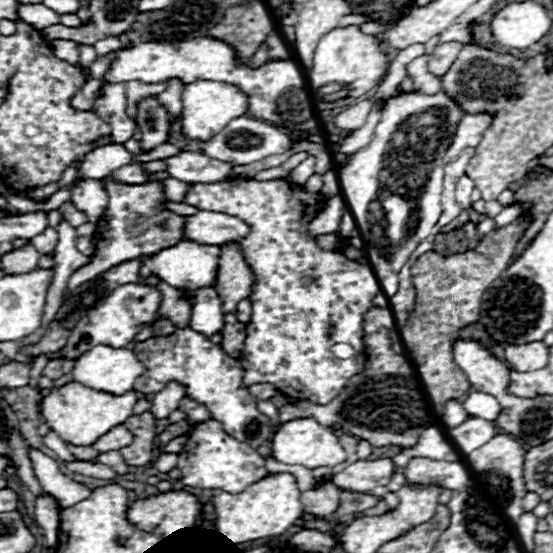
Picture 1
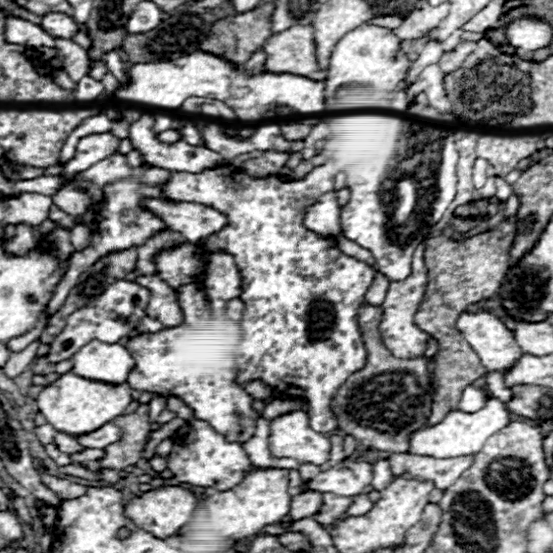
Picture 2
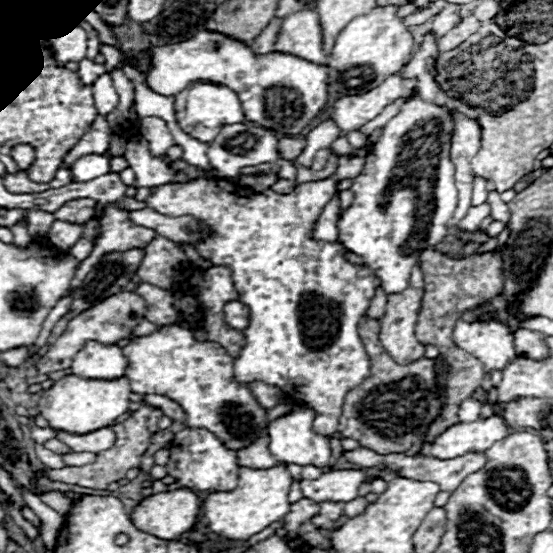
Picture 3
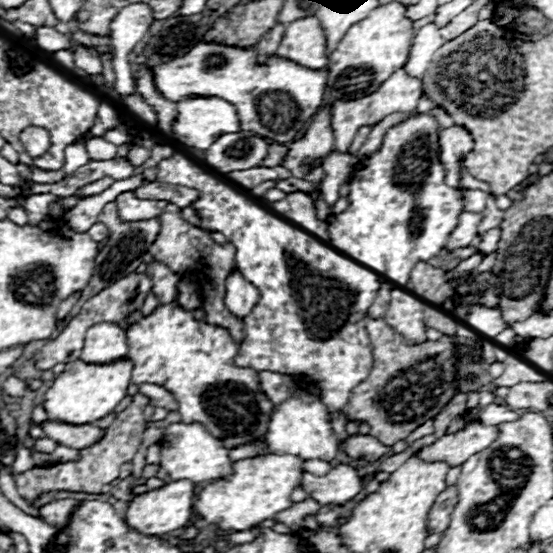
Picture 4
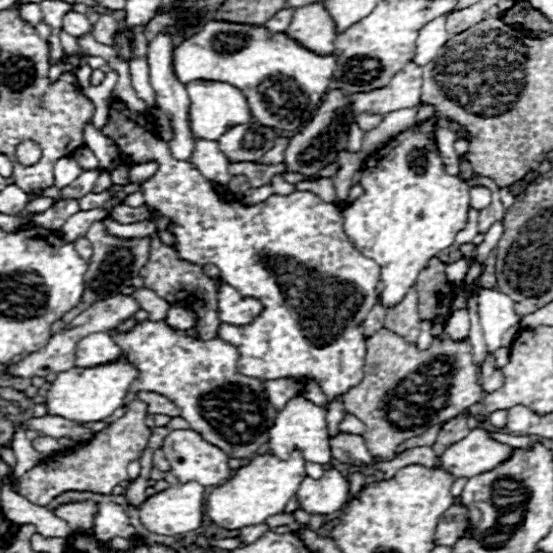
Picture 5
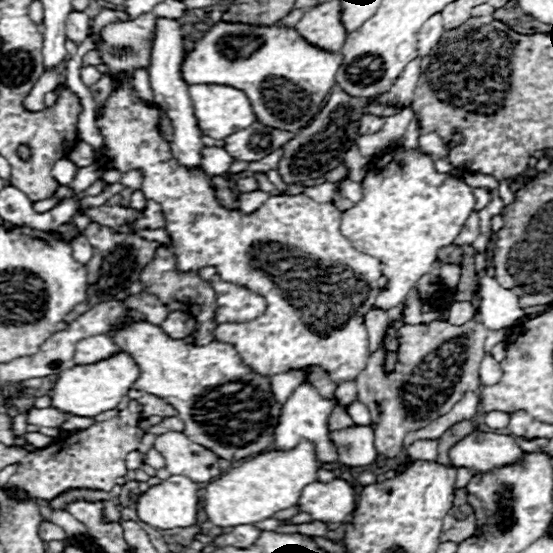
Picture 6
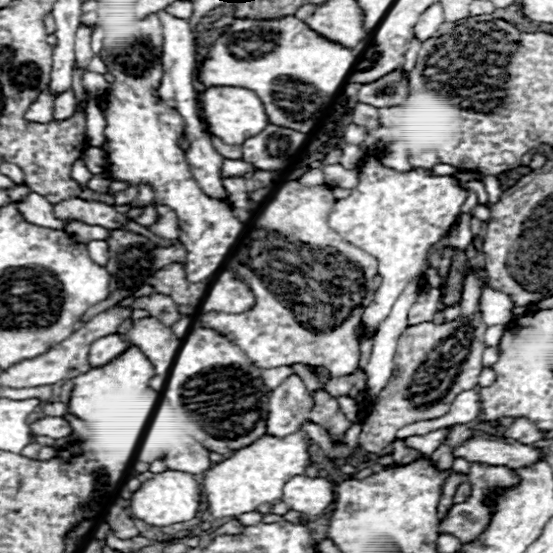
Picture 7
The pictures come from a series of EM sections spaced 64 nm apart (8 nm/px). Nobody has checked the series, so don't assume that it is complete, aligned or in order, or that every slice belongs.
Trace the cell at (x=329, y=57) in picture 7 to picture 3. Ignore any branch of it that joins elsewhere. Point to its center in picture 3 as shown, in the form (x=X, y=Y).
(x=281, y=93)

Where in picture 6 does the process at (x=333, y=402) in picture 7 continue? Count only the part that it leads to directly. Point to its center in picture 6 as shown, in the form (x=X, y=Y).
(x=341, y=419)

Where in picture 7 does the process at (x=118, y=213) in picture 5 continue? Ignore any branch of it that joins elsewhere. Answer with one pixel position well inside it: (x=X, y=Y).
(x=90, y=213)

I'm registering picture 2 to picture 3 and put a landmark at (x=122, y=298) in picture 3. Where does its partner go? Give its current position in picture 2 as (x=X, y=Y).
(x=123, y=291)

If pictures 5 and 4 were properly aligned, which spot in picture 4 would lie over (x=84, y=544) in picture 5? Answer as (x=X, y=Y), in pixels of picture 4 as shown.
(x=74, y=548)

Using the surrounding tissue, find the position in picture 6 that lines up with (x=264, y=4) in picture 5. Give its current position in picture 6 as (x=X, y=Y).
(x=268, y=11)

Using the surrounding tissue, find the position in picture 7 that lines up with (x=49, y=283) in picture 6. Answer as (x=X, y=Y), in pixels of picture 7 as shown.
(x=64, y=285)

